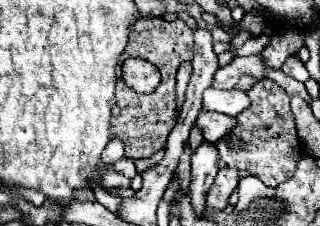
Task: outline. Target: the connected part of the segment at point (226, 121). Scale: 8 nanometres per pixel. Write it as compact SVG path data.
M202 109L194 121L194 127L198 127L202 131L206 141L216 143L228 129L232 129L234 121L236 121L234 117L228 117L222 113L210 113L210 111Z

